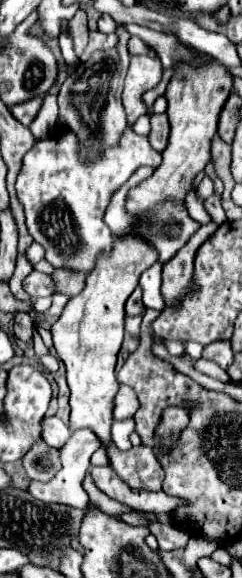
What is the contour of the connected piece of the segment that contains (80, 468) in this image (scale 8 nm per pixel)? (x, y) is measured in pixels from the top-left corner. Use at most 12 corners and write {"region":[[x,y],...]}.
{"region":[[88,429],[60,449],[62,469],[48,483],[30,481],[42,503],[88,507],[82,487],[102,443]]}

